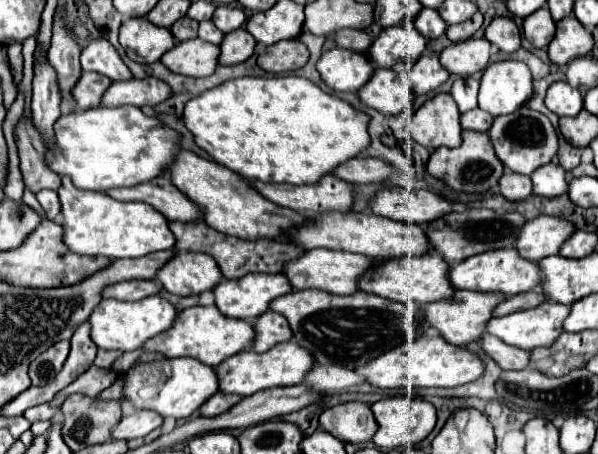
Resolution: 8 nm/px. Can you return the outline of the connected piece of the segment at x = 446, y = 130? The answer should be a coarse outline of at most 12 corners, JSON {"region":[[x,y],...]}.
{"region":[[449,93],[417,109],[411,137],[431,151],[461,143]]}

